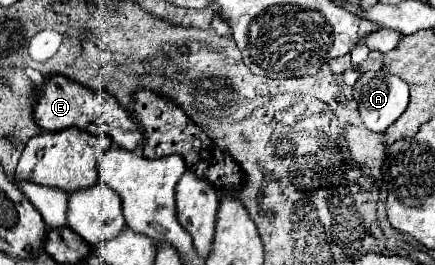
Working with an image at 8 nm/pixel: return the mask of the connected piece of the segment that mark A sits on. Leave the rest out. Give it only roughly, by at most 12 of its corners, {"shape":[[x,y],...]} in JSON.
{"shape":[[384,72],[354,84],[358,112],[384,132],[408,106],[408,84]]}

